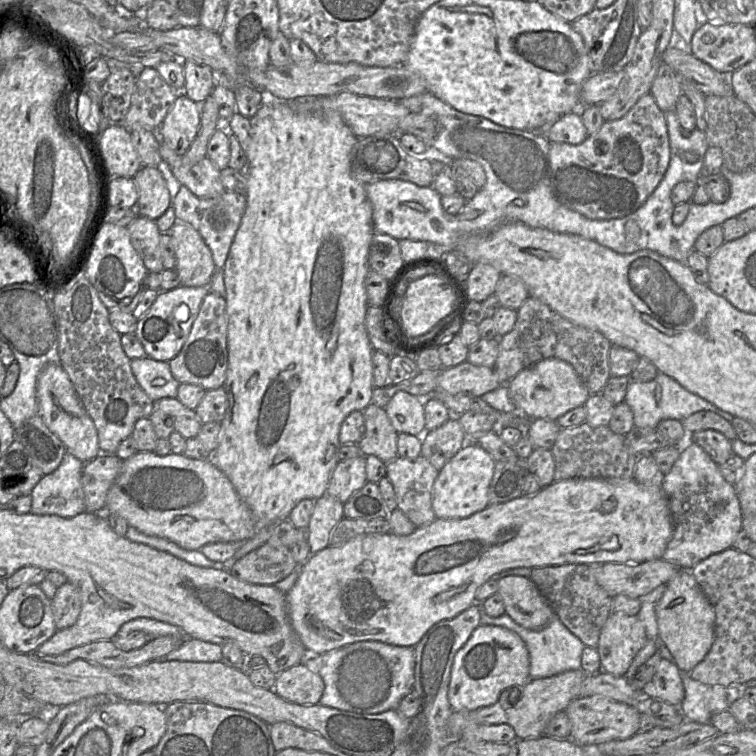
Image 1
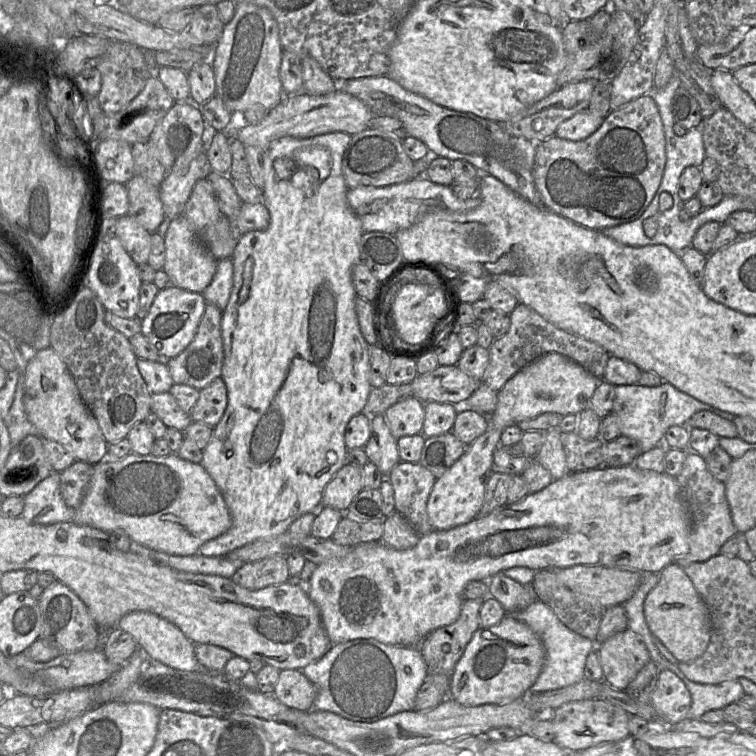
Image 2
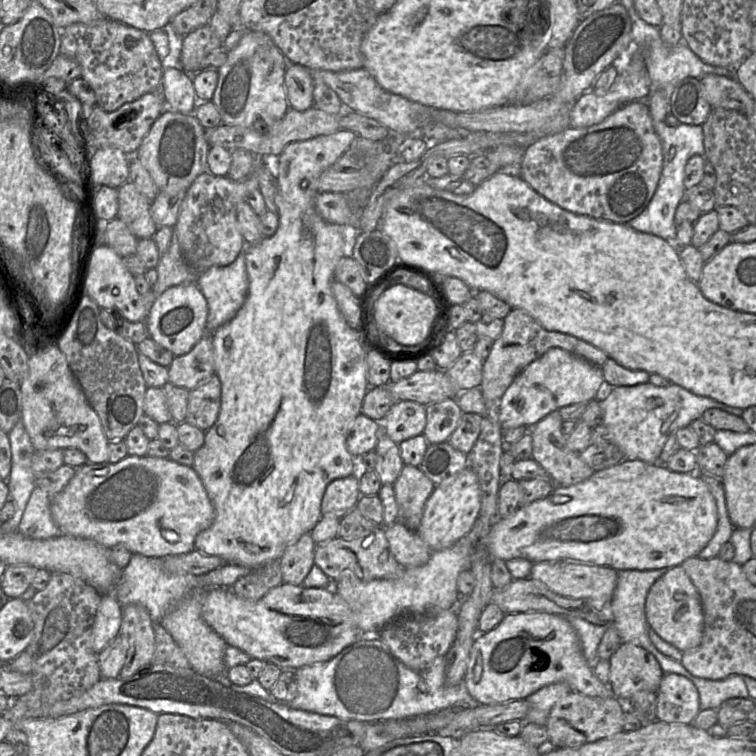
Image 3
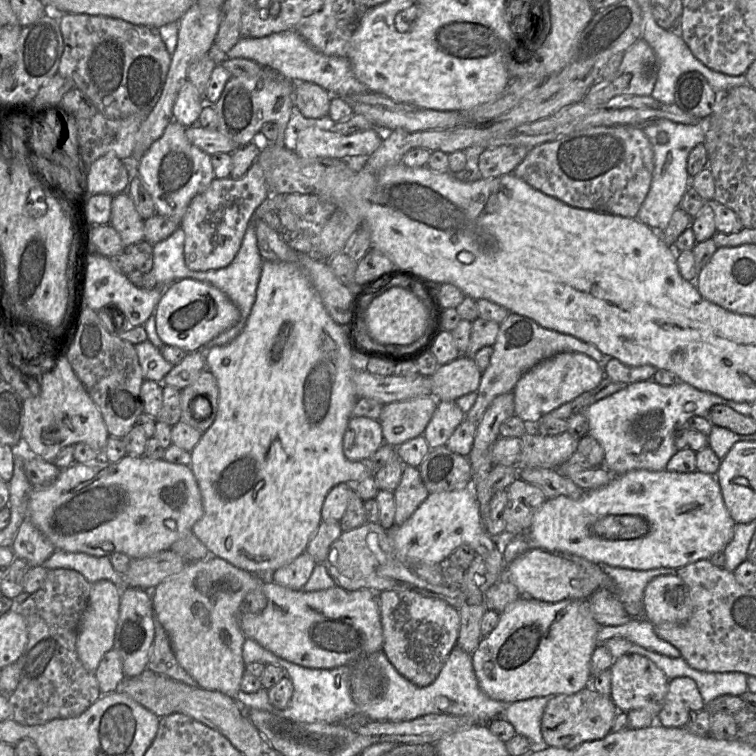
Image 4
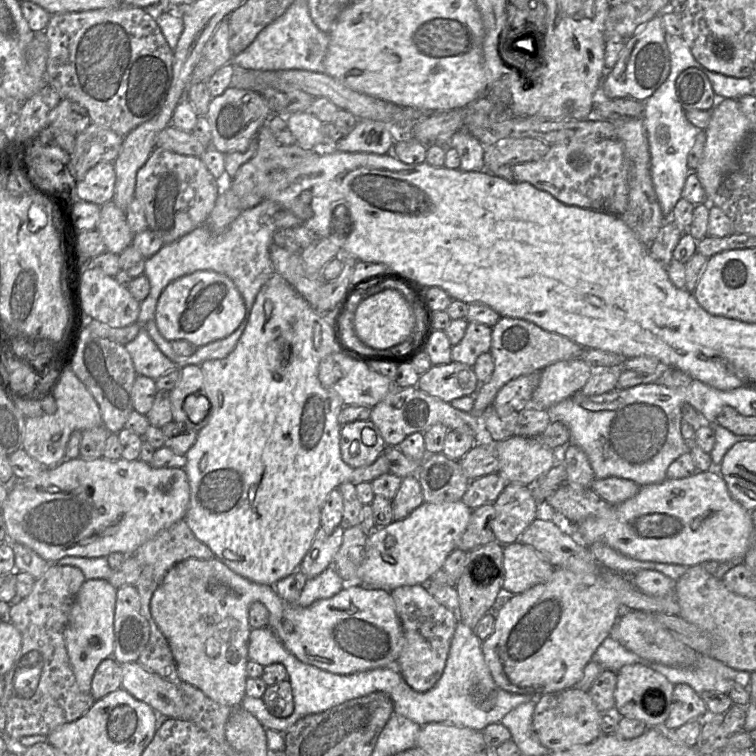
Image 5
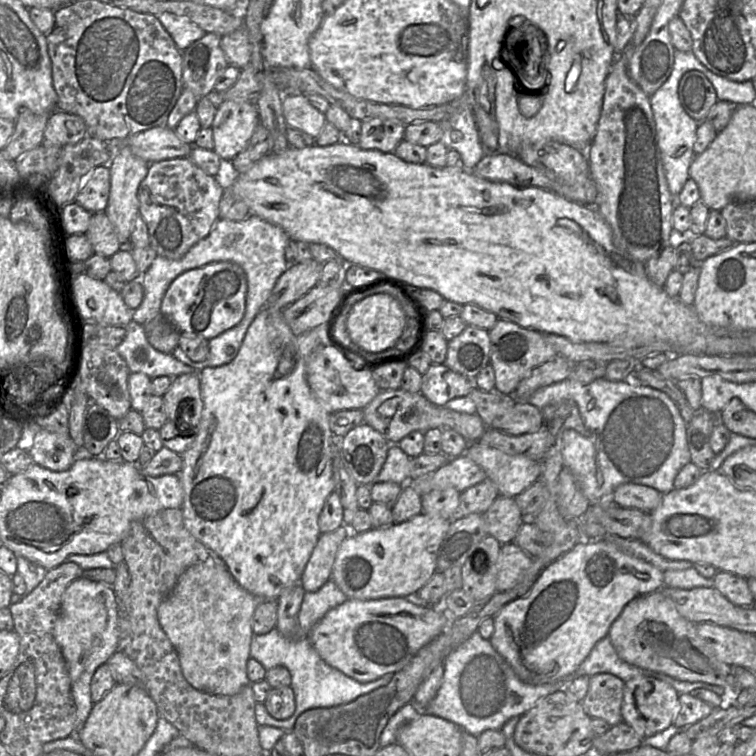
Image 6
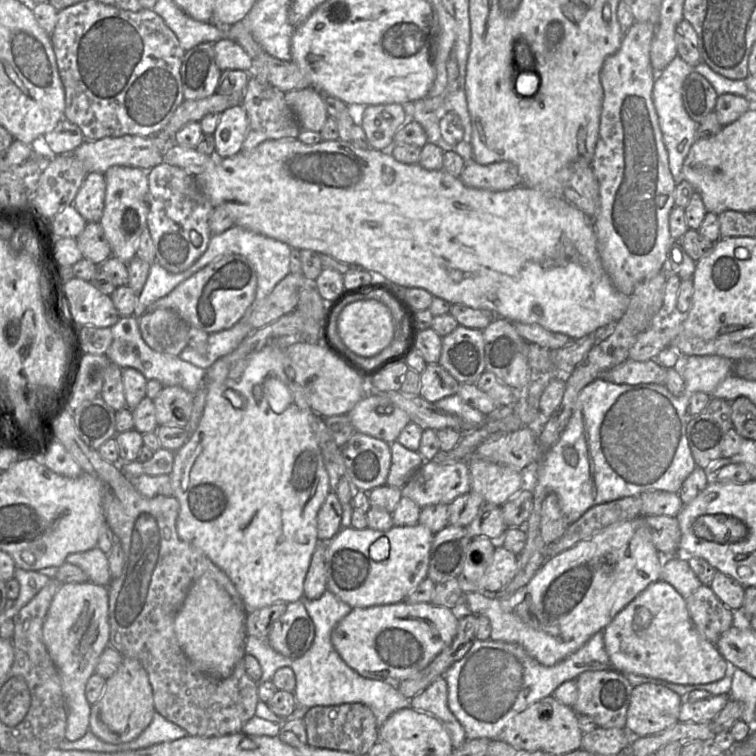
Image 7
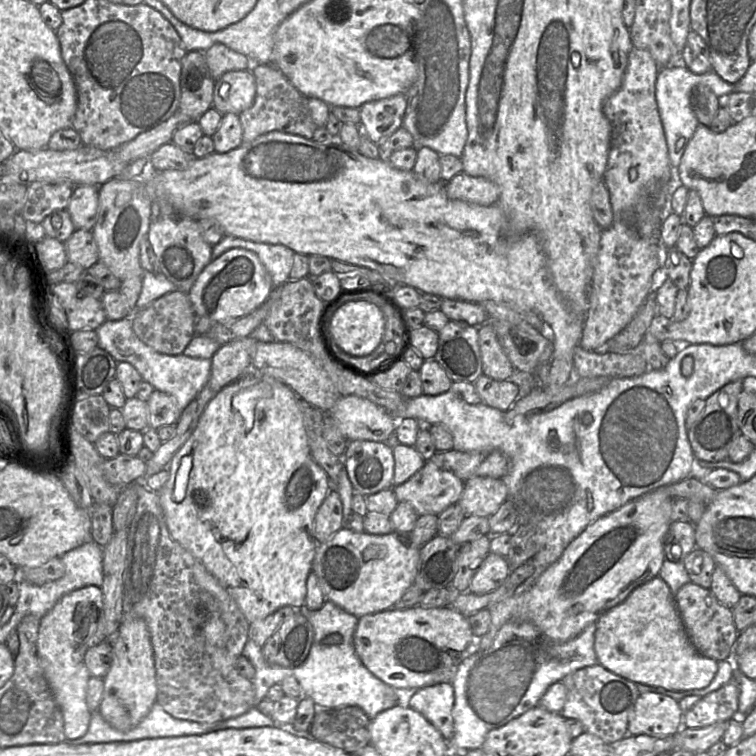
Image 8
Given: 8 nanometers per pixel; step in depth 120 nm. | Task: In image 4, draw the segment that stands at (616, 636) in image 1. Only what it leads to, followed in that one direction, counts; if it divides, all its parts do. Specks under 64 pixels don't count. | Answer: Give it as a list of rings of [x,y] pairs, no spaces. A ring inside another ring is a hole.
[[[635,653],[614,659],[610,669],[612,672],[611,699],[619,712],[645,709],[657,719],[669,690],[669,679],[664,672],[650,659]]]

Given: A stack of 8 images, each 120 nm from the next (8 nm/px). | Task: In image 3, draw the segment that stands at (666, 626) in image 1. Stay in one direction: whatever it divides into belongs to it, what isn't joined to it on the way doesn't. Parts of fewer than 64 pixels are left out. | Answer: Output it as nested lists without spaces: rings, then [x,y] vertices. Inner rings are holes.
[[[681,565],[670,568],[651,586],[645,606],[649,626],[666,642],[684,652],[700,645],[704,611],[700,594]]]

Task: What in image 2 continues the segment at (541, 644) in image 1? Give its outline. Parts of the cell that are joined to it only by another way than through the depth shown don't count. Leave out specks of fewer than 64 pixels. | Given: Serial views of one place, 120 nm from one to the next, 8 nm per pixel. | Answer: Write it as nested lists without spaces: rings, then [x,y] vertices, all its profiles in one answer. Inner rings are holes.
[[[535,600],[529,607],[512,615],[518,621],[530,627],[540,638],[545,648],[545,662],[536,682],[530,688],[530,693],[544,693],[557,690],[583,680],[587,656],[596,649],[596,643],[577,634],[566,627],[551,608],[540,600]]]

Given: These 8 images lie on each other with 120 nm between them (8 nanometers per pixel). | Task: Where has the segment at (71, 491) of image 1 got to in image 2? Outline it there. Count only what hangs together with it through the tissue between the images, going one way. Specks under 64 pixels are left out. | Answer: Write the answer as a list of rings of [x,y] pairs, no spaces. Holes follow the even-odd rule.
[[[52,473],[24,496],[21,517],[30,523],[49,525],[72,521],[74,510],[62,497],[60,473]]]

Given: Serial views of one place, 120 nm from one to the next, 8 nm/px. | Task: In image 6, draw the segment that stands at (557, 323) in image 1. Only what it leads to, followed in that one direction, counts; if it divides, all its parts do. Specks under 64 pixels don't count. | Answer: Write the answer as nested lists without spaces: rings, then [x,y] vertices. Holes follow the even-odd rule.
[[[498,319],[489,330],[491,342],[490,365],[495,372],[495,390],[513,395],[518,384],[528,377],[532,370],[557,356],[556,350],[545,340],[544,334],[523,328],[514,322]]]

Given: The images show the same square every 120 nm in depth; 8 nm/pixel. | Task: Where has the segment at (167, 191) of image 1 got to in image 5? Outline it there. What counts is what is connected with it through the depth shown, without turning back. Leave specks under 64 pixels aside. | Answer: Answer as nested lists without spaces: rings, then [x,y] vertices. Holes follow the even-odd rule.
[[[113,200],[101,206],[96,227],[108,252],[116,255],[132,244],[134,233],[128,226],[126,213]]]

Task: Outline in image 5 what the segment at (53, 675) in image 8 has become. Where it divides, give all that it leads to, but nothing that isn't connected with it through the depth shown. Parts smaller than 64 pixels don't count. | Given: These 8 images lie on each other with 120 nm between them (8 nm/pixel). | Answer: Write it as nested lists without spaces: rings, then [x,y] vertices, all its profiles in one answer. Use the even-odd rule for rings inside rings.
[[[108,579],[85,580],[70,610],[64,632],[66,649],[76,682],[84,693],[91,693],[92,679],[98,665],[113,656],[116,597],[117,589]]]

